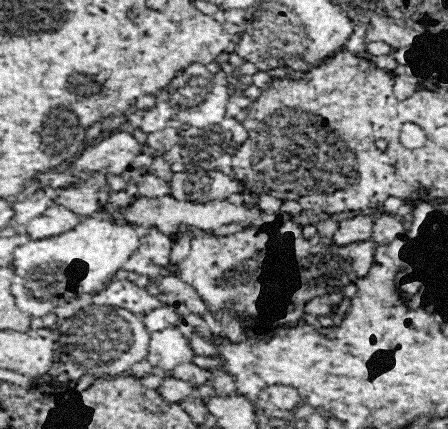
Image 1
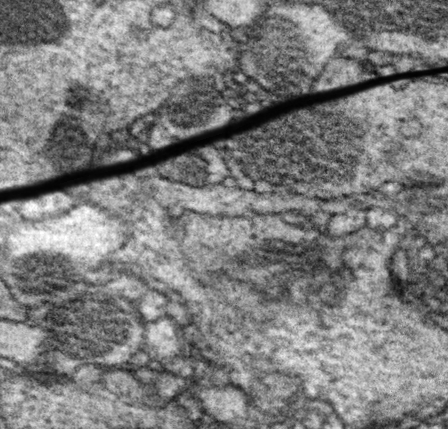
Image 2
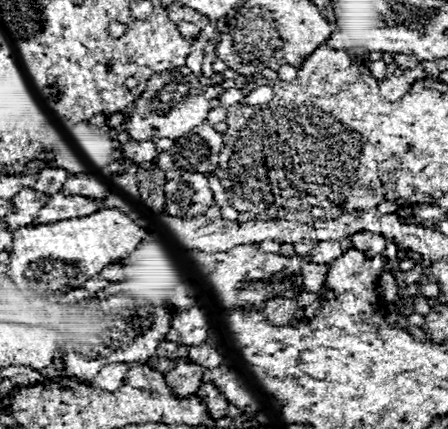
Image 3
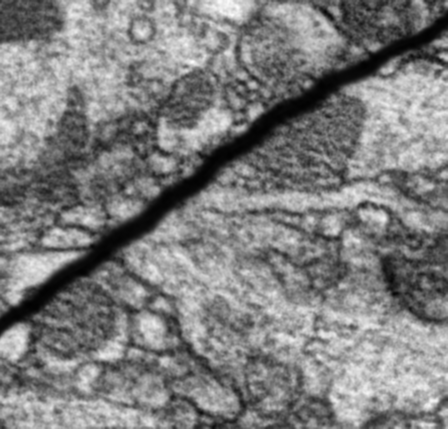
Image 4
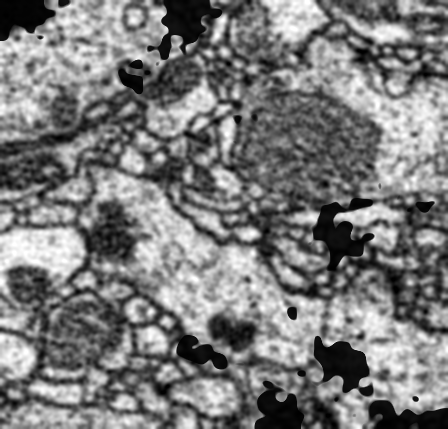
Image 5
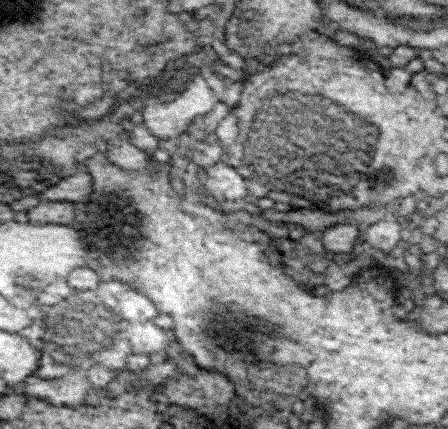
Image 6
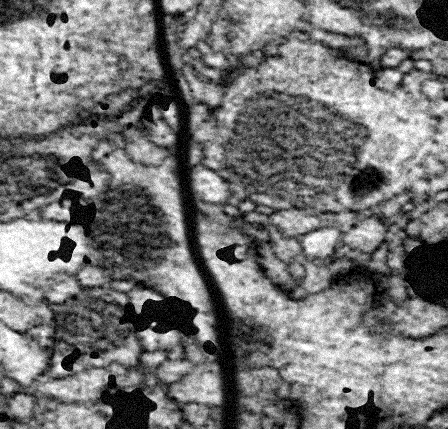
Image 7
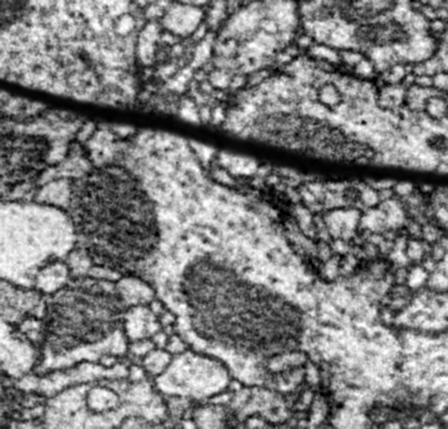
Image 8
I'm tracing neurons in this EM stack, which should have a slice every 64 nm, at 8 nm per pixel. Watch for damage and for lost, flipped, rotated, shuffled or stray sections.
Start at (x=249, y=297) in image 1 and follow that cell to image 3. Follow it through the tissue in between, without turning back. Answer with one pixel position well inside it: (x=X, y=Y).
(x=242, y=280)

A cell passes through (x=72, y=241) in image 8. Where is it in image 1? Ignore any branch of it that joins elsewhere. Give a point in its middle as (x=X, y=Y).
(x=48, y=273)

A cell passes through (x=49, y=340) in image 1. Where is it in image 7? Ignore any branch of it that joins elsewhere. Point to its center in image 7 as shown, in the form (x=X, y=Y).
(x=23, y=358)

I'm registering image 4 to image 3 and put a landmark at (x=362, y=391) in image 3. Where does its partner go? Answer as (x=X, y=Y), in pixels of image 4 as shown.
(x=374, y=370)

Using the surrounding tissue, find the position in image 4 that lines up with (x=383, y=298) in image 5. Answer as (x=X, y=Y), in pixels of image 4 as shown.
(x=377, y=288)

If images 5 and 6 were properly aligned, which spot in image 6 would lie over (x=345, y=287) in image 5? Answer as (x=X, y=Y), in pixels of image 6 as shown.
(x=345, y=287)

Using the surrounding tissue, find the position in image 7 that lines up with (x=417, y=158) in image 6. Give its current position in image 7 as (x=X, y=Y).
(x=405, y=159)

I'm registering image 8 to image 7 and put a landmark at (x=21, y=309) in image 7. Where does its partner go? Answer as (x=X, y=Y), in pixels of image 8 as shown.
(x=15, y=300)

